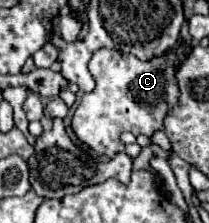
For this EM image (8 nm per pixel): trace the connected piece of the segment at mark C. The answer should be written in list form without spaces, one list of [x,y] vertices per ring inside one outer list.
[[[182,44],[158,58],[140,60],[132,54],[122,54],[120,50],[102,48],[94,52],[90,60],[90,74],[96,80],[96,88],[82,96],[80,106],[72,116],[72,130],[78,140],[82,140],[96,154],[114,158],[124,150],[120,134],[124,130],[132,134],[152,136],[156,130],[164,130],[166,114],[178,106],[178,66],[190,52],[190,44]]]

